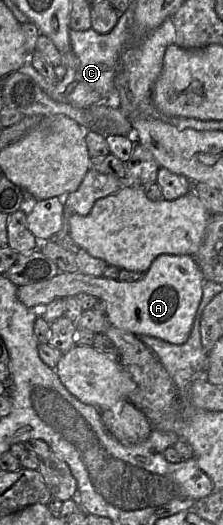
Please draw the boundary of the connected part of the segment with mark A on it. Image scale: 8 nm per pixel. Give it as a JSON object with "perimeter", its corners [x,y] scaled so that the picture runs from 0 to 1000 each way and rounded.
{"perimeter":[[[722,484],[691,493],[641,530],[619,535],[561,537],[354,518],[265,516],[229,531],[81,545],[76,566],[117,585],[197,592],[206,581],[251,568],[390,558],[471,573],[471,602],[498,621],[605,638],[664,638],[807,657],[852,640],[906,570],[915,533],[870,488]]]}

